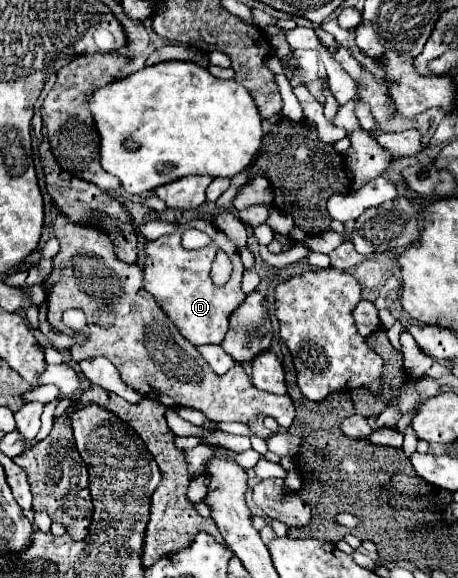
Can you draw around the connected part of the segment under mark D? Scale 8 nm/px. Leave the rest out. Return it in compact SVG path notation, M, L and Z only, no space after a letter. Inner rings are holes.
M193 219L193 227L199 229L199 231L203 231L203 233L207 233L213 239L213 245L209 245L205 249L197 249L197 251L187 251L187 249L181 247L181 231L175 231L171 235L163 235L157 241L147 241L147 245L145 245L145 249L147 249L145 251L145 289L161 303L161 307L165 309L165 313L169 315L169 319L173 319L173 323L177 325L179 333L185 339L189 339L193 345L203 345L203 343L217 343L219 345L219 343L223 343L225 333L229 329L229 317L231 317L231 313L245 301L245 293L241 291L241 275L243 275L245 267L243 267L243 263L239 259L237 247L225 237L223 231L219 231L215 225L211 225L205 219ZM217 249L223 249L229 255L231 263L233 263L231 279L223 287L213 285L211 275L209 275L211 263L213 263L213 259L217 255Z

